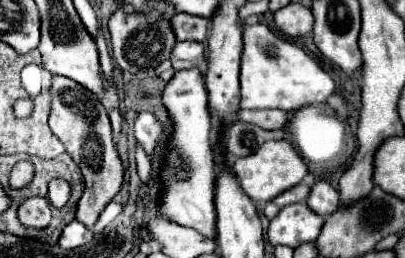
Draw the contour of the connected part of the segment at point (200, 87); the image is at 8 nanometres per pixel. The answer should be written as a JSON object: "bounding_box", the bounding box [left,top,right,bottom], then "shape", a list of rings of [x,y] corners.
{"bounding_box":[159,67,217,237],"shape":[[[199,67],[177,71],[163,91],[163,103],[171,115],[175,137],[171,139],[169,157],[165,159],[165,169],[161,173],[161,179],[167,183],[167,191],[159,209],[171,221],[193,227],[207,237],[215,237],[213,181],[217,175],[217,163],[211,147],[211,115],[207,109],[207,89]]]}

